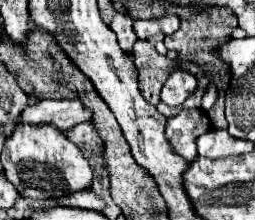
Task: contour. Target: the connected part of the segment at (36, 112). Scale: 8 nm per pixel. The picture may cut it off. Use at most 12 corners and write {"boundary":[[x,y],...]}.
{"boundary":[[81,99],[31,103],[17,121],[67,131],[93,119]]}

